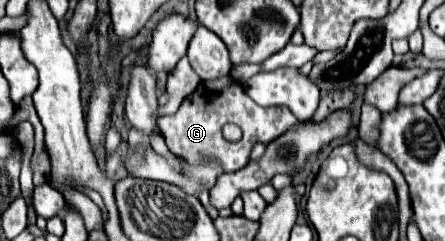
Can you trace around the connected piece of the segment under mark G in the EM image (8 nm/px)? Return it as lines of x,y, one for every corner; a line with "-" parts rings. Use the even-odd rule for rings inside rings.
221,77
219,81
203,81
195,93
191,93
179,107
175,115
167,115
159,119
159,127
163,129
163,137
167,147
181,159
191,165
203,163
207,157
217,163
225,173
233,173
243,169
251,161
251,149
255,143
271,143
289,129
293,129
299,121
289,109
283,107
261,107
257,105
237,81
231,77
-
223,123
237,123
243,131
243,139
237,143
229,143
221,135

